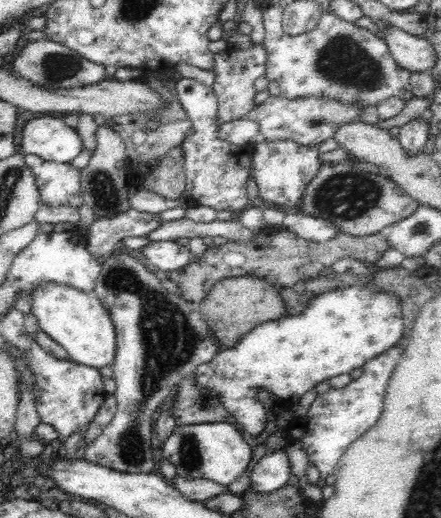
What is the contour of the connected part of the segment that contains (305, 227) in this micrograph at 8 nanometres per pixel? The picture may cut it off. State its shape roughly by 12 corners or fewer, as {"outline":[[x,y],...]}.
{"outline":[[285,214],[282,227],[299,238],[328,241],[339,233],[327,219]]}

